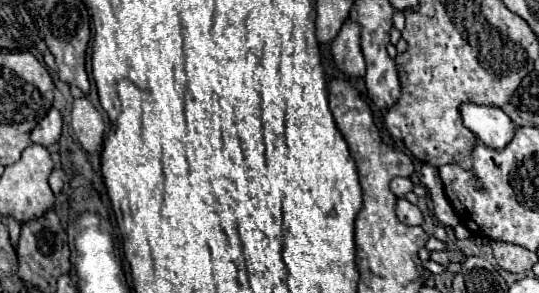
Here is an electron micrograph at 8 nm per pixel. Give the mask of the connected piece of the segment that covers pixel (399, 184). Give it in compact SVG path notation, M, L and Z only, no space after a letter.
M396 177L396 179L390 183L390 189L394 191L396 197L404 197L408 191L412 191L412 181L406 179L406 177Z

